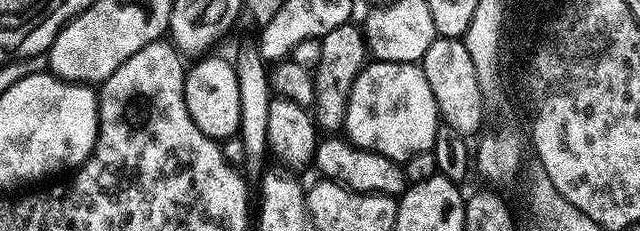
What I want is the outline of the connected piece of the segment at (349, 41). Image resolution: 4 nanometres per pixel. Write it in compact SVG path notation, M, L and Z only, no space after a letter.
M347 23L335 27L335 29L320 38L322 55L312 73L314 99L310 106L310 112L317 130L324 135L336 135L341 132L352 84L366 64L364 34L361 26L354 24Z

